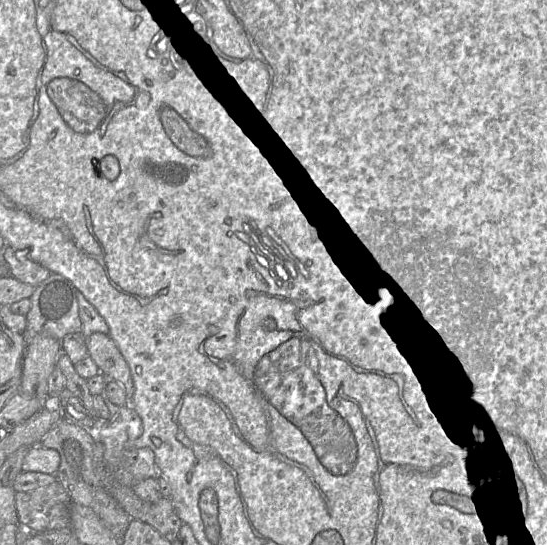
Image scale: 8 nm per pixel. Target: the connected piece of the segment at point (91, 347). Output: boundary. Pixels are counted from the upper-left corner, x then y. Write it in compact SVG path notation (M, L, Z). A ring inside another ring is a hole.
M93 333L85 342L88 356L95 362L100 374L123 386L129 404L134 394L134 384L128 363L114 340L108 334Z

